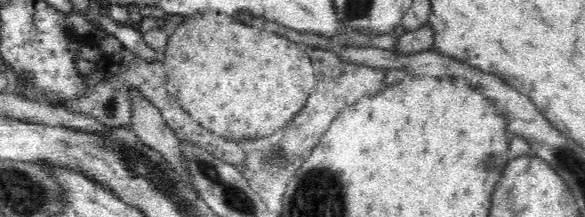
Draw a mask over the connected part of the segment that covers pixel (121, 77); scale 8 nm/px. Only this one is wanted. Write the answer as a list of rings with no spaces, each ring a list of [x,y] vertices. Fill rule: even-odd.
[[[123,47],[119,53],[114,53],[110,56],[103,56],[100,60],[95,62],[95,65],[96,70],[94,73],[89,75],[80,74],[86,82],[86,93],[83,96],[79,96],[79,98],[74,101],[65,100],[64,103],[61,103],[60,106],[63,106],[65,110],[82,113],[85,114],[85,116],[92,116],[95,120],[106,124],[109,128],[128,128],[131,124],[133,113],[131,106],[131,91],[133,89],[138,89],[140,95],[146,96],[146,99],[148,99],[148,101],[150,101],[150,103],[160,111],[164,123],[175,132],[175,135],[179,140],[187,140],[187,142],[191,142],[192,144],[203,148],[215,158],[218,158],[227,164],[232,164],[238,167],[243,165],[245,161],[244,156],[246,156],[246,154],[244,153],[244,148],[242,148],[242,142],[230,142],[230,140],[216,138],[212,132],[208,132],[208,130],[204,130],[202,126],[198,126],[198,124],[194,122],[194,120],[192,120],[192,118],[190,118],[182,108],[180,108],[178,102],[172,102],[172,97],[167,92],[167,86],[164,84],[166,81],[166,68],[164,68],[164,63],[162,63],[162,56],[160,56],[156,61],[148,62],[148,60],[144,60],[144,58],[137,56],[134,52]]]

